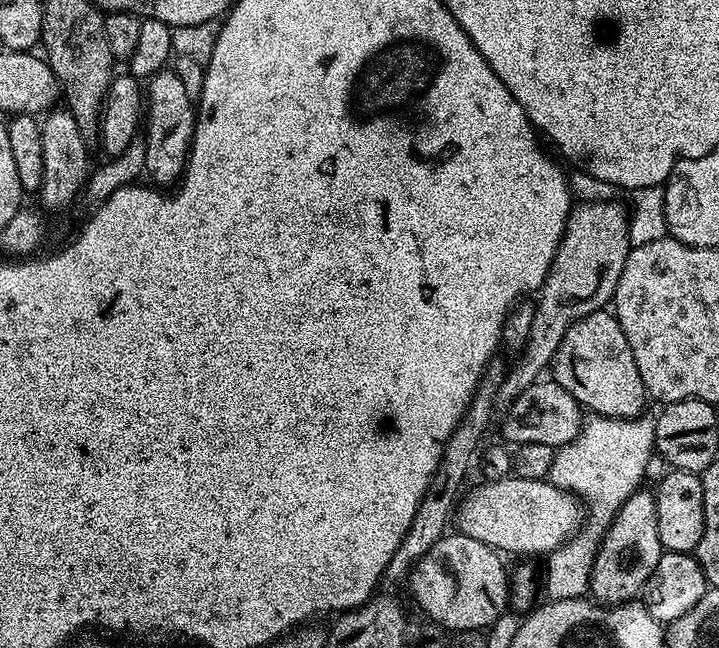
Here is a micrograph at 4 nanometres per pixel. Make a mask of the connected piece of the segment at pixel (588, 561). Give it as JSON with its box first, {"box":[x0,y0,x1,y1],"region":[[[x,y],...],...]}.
{"box":[542,414,656,600],"region":[[[648,414],[623,420],[617,416],[589,415],[581,423],[580,432],[570,443],[555,449],[553,464],[547,481],[564,492],[570,492],[582,501],[586,519],[575,536],[566,540],[562,547],[547,553],[548,565],[542,568],[542,592],[548,600],[578,598],[589,591],[592,567],[600,541],[608,533],[608,527],[616,512],[641,487],[644,471],[648,468],[656,446],[656,421]]]}

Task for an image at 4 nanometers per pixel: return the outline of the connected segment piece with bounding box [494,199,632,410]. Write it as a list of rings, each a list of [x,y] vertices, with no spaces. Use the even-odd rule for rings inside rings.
[[[615,199],[580,202],[568,213],[560,245],[538,293],[540,301],[535,301],[532,309],[528,341],[518,356],[520,365],[505,375],[496,390],[494,404],[497,409],[507,410],[526,386],[536,383],[543,368],[544,371],[551,369],[558,346],[574,322],[607,309],[613,303],[622,266],[626,266],[632,248],[628,237],[630,212],[618,203]]]

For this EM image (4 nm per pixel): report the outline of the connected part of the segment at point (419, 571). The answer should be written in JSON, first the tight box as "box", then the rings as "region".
{"box":[407,534,510,632],"region":[[[446,534],[424,557],[416,563],[412,575],[408,578],[407,591],[412,591],[416,604],[425,612],[427,619],[433,624],[439,624],[445,630],[453,628],[456,632],[472,632],[475,628],[491,629],[498,617],[505,615],[510,604],[510,572],[502,561],[501,553],[488,544],[478,542],[469,536]]]}

